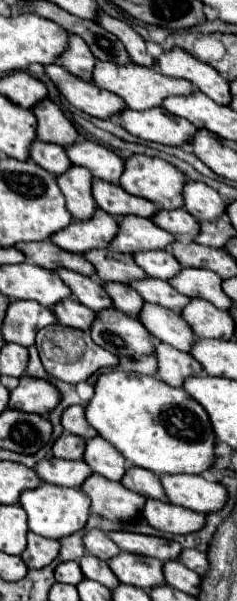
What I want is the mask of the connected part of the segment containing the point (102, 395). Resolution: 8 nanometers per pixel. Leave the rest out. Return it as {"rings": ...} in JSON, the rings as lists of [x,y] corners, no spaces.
{"rings":[[[119,369],[107,371],[99,375],[95,385],[95,395],[85,407],[87,421],[97,429],[97,433],[107,439],[113,447],[117,447],[119,453],[125,455],[125,459],[141,469],[149,469],[155,475],[201,475],[215,463],[215,433],[209,421],[207,411],[191,397],[185,389],[171,387],[157,377],[147,375],[135,375],[135,373],[123,373]]]}

